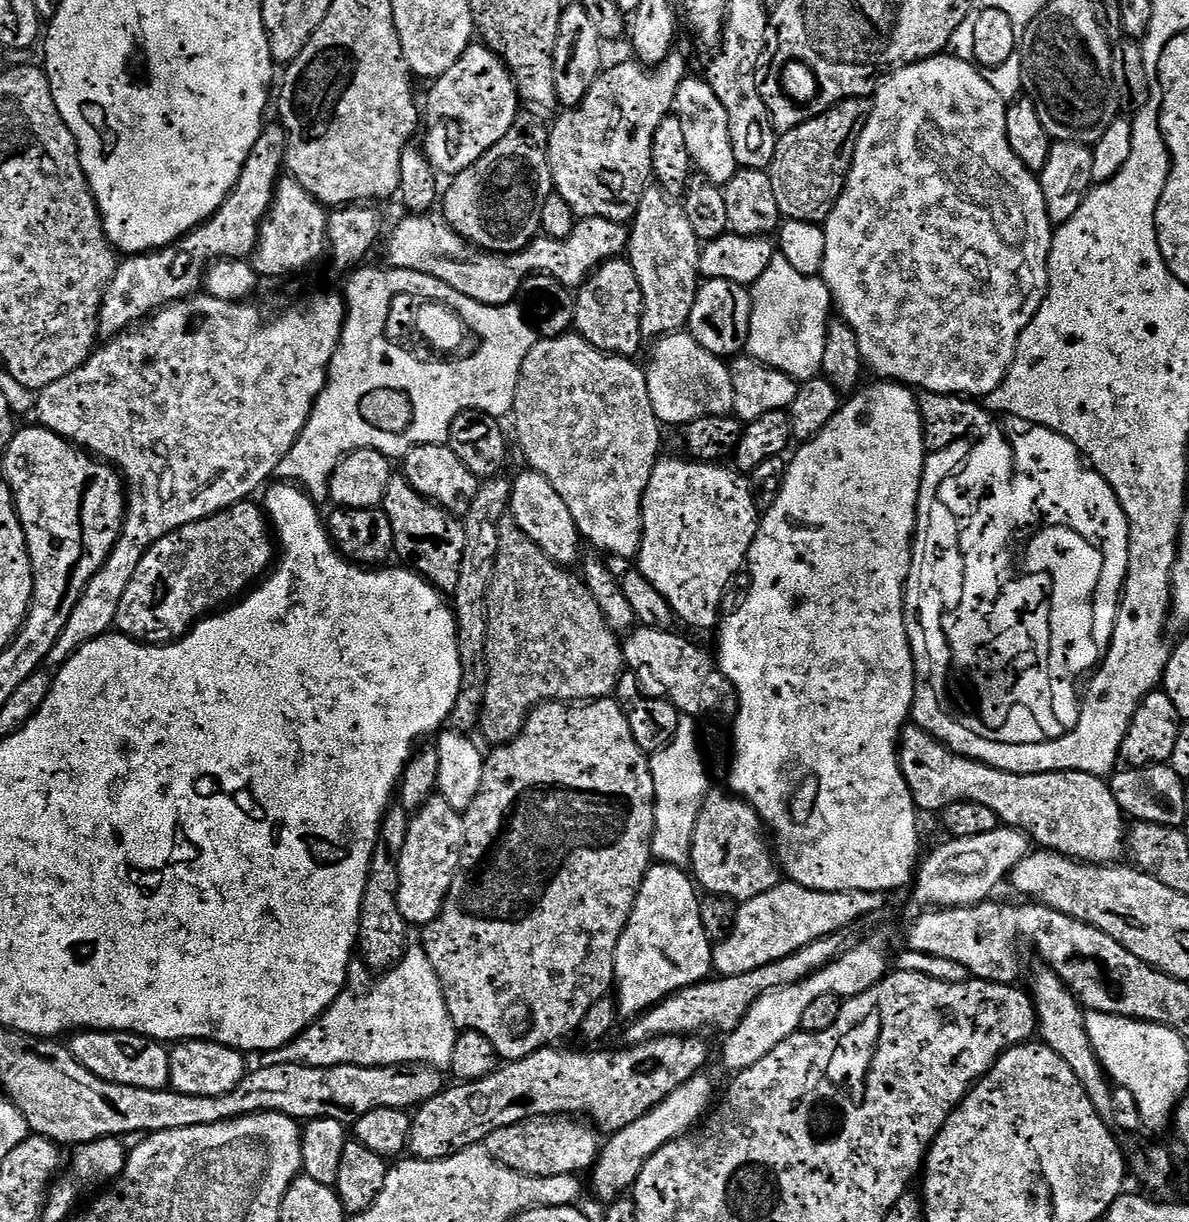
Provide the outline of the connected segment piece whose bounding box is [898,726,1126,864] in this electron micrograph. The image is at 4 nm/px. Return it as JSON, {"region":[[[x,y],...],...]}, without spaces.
{"region":[[[915,726],[905,727],[900,733],[900,742],[898,745],[900,754],[900,769],[906,778],[906,786],[912,795],[912,801],[916,803],[917,809],[921,813],[936,812],[943,813],[946,806],[950,806],[954,802],[974,802],[978,806],[986,806],[986,810],[994,810],[994,814],[998,814],[1001,825],[1015,828],[1024,833],[1033,845],[1039,846],[1041,849],[1057,852],[1059,856],[1066,856],[1069,860],[1078,860],[1082,864],[1114,864],[1123,861],[1126,856],[1126,817],[1118,806],[1118,802],[1112,793],[1112,785],[1107,779],[1099,776],[1092,776],[1088,772],[1043,772],[1042,774],[1010,774],[1006,770],[998,770],[997,768],[988,768],[982,762],[977,760],[967,760],[965,756],[959,756],[950,751],[945,744],[939,744],[938,741],[930,734],[926,734],[920,728]]]}

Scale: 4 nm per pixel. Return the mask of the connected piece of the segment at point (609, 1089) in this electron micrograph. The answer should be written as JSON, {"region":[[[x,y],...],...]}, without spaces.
{"region":[[[700,1034],[659,1036],[656,1040],[625,1047],[625,1052],[596,1052],[593,1056],[583,1056],[580,1052],[563,1052],[560,1046],[539,1048],[526,1058],[497,1067],[484,1080],[453,1083],[434,1098],[419,1105],[411,1113],[412,1125],[407,1151],[417,1160],[441,1160],[467,1148],[483,1145],[484,1139],[494,1134],[494,1130],[502,1130],[524,1120],[537,1120],[540,1116],[576,1118],[579,1117],[579,1112],[589,1116],[584,1118],[591,1121],[601,1133],[621,1132],[626,1126],[638,1122],[638,1118],[642,1118],[670,1094],[674,1094],[678,1086],[701,1073],[703,1068],[700,1067],[708,1060],[708,1044],[704,1038]]]}

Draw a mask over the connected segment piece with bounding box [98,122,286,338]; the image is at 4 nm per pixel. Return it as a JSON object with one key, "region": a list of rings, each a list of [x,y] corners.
{"region":[[[276,122],[265,123],[258,142],[254,142],[254,150],[250,150],[242,166],[238,182],[210,219],[164,248],[132,254],[117,263],[114,278],[108,283],[100,303],[98,332],[101,337],[119,336],[175,300],[186,300],[197,295],[204,283],[204,271],[211,261],[217,258],[243,260],[251,257],[260,237],[260,225],[272,209],[276,185],[280,183],[286,168],[285,146],[286,132],[283,127]]]}

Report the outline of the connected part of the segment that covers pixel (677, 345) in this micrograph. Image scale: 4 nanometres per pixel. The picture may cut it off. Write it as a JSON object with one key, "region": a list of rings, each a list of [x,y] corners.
{"region":[[[681,330],[672,332],[669,336],[661,336],[655,341],[652,348],[652,357],[646,363],[648,374],[648,389],[650,390],[650,402],[654,406],[654,414],[660,420],[661,425],[680,424],[687,426],[703,416],[727,416],[734,406],[734,382],[732,381],[732,369],[721,357],[710,354],[692,337],[691,332]]]}

